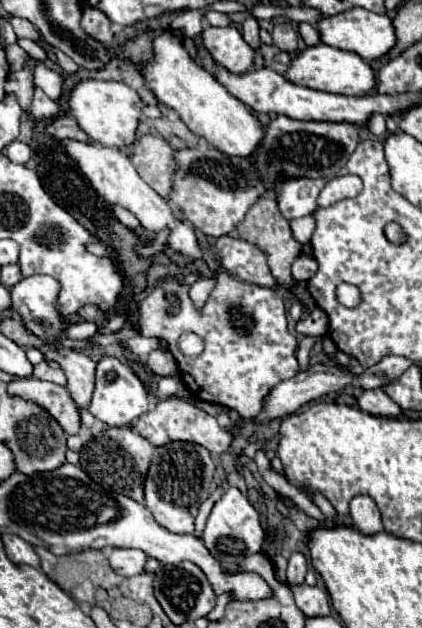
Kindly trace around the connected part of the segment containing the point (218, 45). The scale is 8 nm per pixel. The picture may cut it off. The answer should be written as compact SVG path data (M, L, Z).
M207 27L203 29L203 45L211 53L213 61L227 71L241 75L253 67L255 51L243 41L241 33L231 27Z

